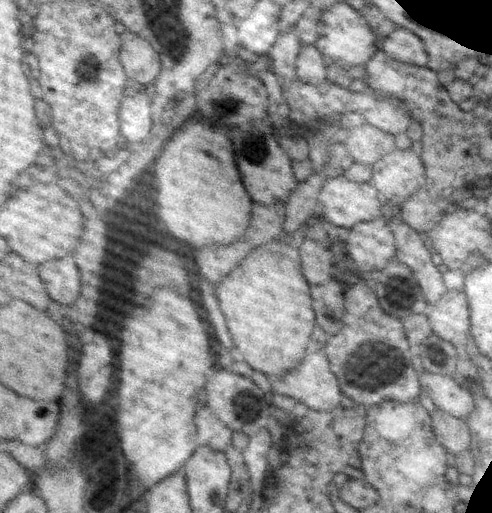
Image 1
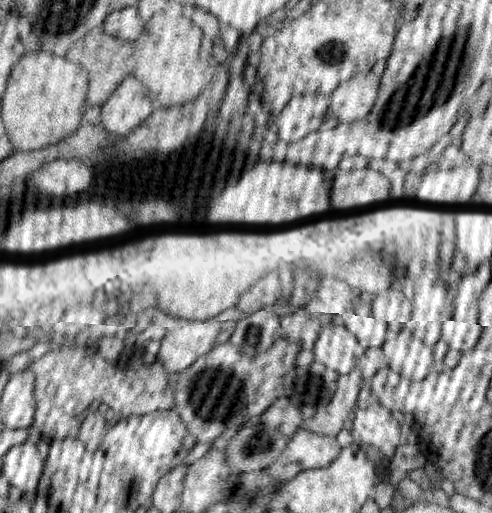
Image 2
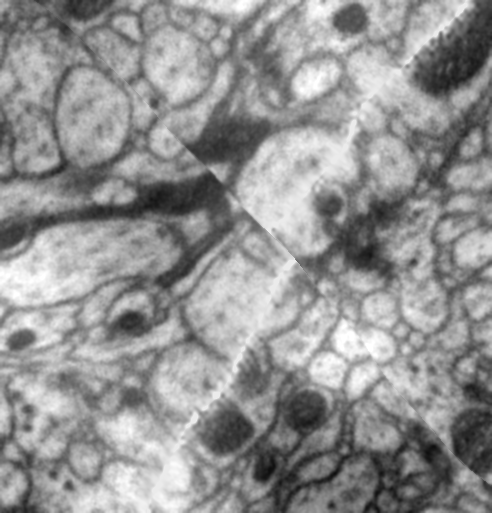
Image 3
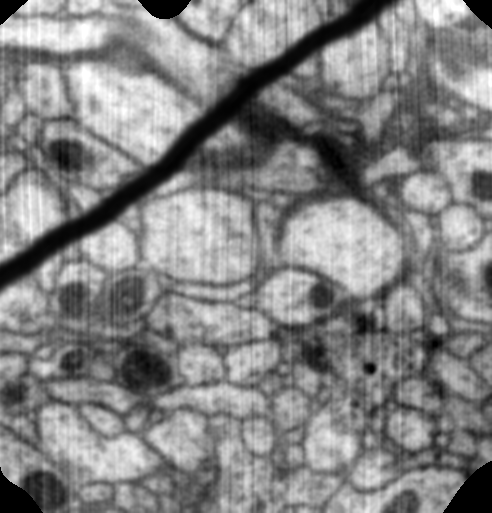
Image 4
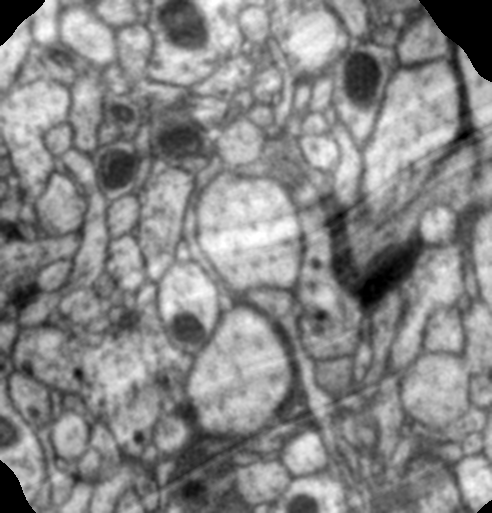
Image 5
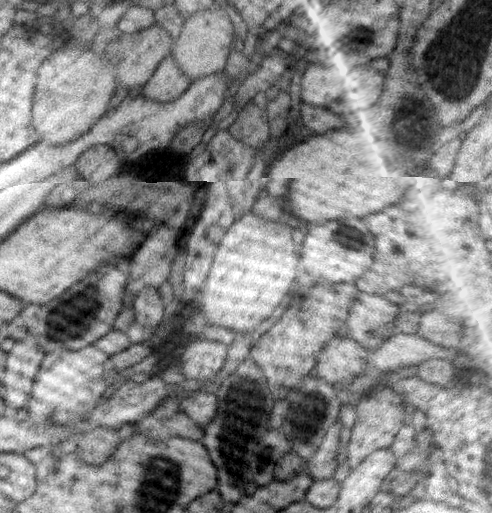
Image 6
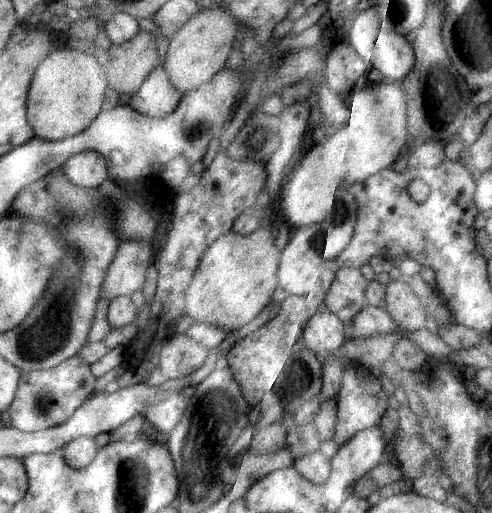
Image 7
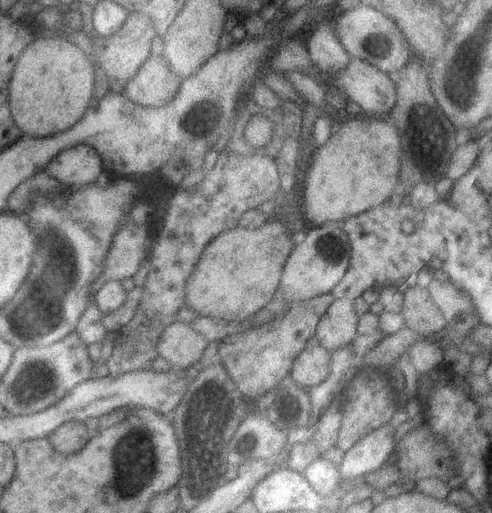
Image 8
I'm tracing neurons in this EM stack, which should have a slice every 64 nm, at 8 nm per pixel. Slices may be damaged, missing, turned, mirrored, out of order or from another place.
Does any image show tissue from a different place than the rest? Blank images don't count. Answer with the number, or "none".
none

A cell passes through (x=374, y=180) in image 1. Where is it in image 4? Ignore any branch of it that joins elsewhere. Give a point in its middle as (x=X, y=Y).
(x=259, y=435)

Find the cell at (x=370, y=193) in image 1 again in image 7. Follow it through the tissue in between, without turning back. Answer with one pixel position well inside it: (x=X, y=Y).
(x=346, y=297)

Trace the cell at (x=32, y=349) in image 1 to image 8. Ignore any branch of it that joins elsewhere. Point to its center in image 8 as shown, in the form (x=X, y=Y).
(x=52, y=86)

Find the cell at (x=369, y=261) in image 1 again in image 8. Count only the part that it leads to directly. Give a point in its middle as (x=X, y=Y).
(x=312, y=366)

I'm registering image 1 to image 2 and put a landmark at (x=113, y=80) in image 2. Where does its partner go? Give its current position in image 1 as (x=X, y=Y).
(x=32, y=280)

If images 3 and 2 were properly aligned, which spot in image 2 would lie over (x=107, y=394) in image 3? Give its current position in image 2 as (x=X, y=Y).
(x=127, y=357)

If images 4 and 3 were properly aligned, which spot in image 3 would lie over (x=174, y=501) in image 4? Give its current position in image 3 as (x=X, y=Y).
(x=416, y=472)

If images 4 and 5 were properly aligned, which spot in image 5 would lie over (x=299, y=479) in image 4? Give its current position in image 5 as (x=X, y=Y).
(x=10, y=315)

